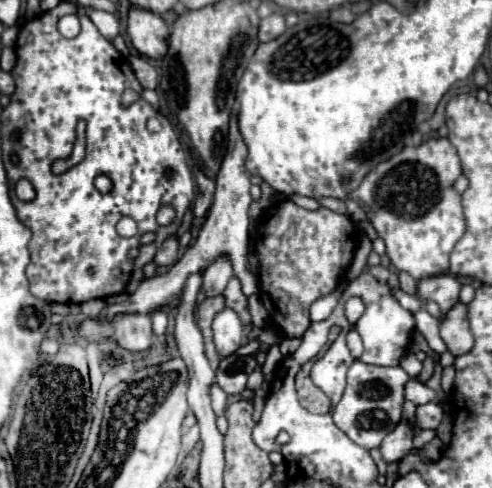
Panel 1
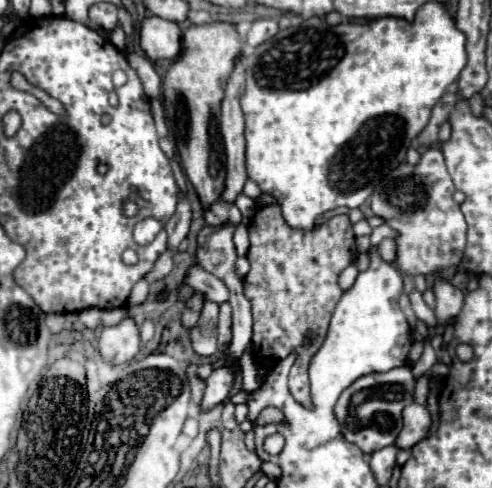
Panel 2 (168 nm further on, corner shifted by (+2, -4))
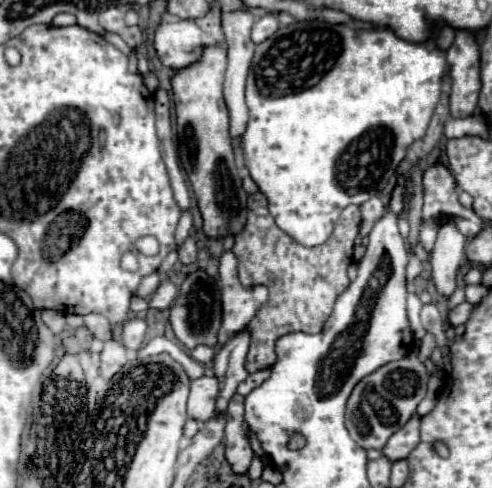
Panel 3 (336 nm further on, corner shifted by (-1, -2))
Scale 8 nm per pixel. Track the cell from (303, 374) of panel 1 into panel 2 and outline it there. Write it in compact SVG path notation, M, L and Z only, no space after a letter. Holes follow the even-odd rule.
M266 205L256 211L252 223L250 223L250 251L248 251L248 261L250 261L250 273L244 277L244 293L248 295L252 303L252 315L254 315L254 351L264 357L288 357L292 351L298 353L298 359L292 369L292 395L294 399L312 409L312 399L310 394L310 382L308 378L308 368L310 360L314 354L322 347L322 341L326 337L329 321L332 316L332 309L336 307L338 297L342 295L338 287L338 273L344 271L352 261L354 261L354 235L352 235L352 223L348 215L338 215L326 221L322 227L312 229L312 231L300 231L292 229L284 217L278 205ZM312 329L316 333L314 343L306 345L304 343L304 333Z

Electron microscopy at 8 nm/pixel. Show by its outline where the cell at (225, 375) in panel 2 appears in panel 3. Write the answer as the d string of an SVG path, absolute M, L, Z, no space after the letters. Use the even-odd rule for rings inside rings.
M215 377L193 379L191 381L191 395L187 401L187 415L195 421L211 419L217 393L219 393L219 383L215 381Z

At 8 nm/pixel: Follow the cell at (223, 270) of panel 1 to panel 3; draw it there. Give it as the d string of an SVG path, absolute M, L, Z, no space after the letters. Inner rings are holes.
M197 345L193 351L191 351L191 357L199 363L211 363L213 357L215 357L215 349L211 347L205 347L205 345Z

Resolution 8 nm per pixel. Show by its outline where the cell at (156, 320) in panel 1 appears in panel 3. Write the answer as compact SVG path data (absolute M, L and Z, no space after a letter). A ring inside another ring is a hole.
M129 319L125 325L123 325L123 331L121 331L121 343L131 349L131 351L137 351L141 345L143 345L143 337L145 337L145 321L143 319Z

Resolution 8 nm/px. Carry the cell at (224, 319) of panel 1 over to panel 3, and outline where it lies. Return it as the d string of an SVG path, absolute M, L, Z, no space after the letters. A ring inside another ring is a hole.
M225 251L219 263L221 275L221 301L223 301L223 329L231 337L247 327L247 323L255 317L255 313L267 301L267 287L255 285L251 289L243 287L237 279L235 255Z

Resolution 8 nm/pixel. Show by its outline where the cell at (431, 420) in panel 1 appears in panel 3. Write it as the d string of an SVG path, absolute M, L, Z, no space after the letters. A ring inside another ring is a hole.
M411 417L407 425L403 425L399 431L391 435L381 453L391 463L395 463L399 459L407 459L407 455L411 453L411 449L415 449L417 443L419 443L419 417Z

